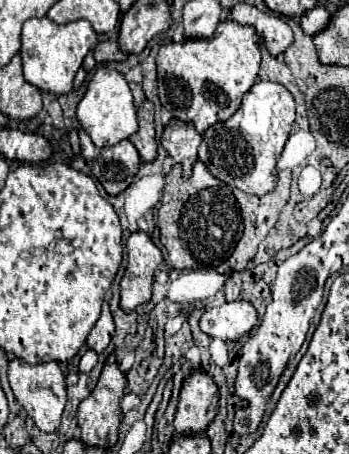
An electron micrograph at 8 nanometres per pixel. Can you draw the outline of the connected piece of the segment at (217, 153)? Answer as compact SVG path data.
M256 81L242 99L240 109L222 123L212 125L202 133L198 159L212 171L214 177L228 185L236 185L250 195L266 195L276 187L276 161L284 149L290 129L296 119L296 103L292 93L274 81Z

